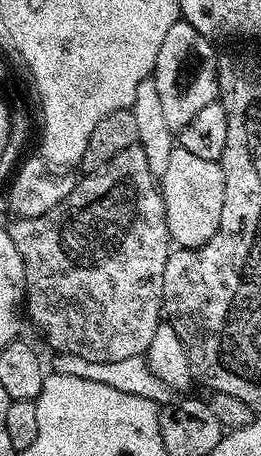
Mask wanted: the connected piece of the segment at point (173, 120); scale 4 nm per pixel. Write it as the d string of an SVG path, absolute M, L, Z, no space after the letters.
M179 21L168 29L164 45L156 57L152 78L156 93L160 93L160 102L164 109L164 121L172 129L181 129L204 109L204 105L218 99L218 55L206 51L211 40L202 35L191 23Z

